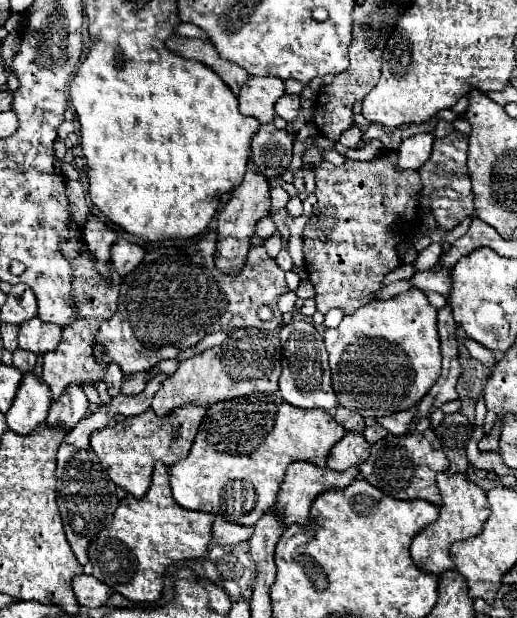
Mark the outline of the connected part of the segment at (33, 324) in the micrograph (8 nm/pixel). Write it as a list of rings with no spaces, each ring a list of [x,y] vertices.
[[[32,317],[20,325],[18,347],[34,353],[54,351],[60,343],[60,333],[62,333],[60,325],[44,323],[40,317]]]

